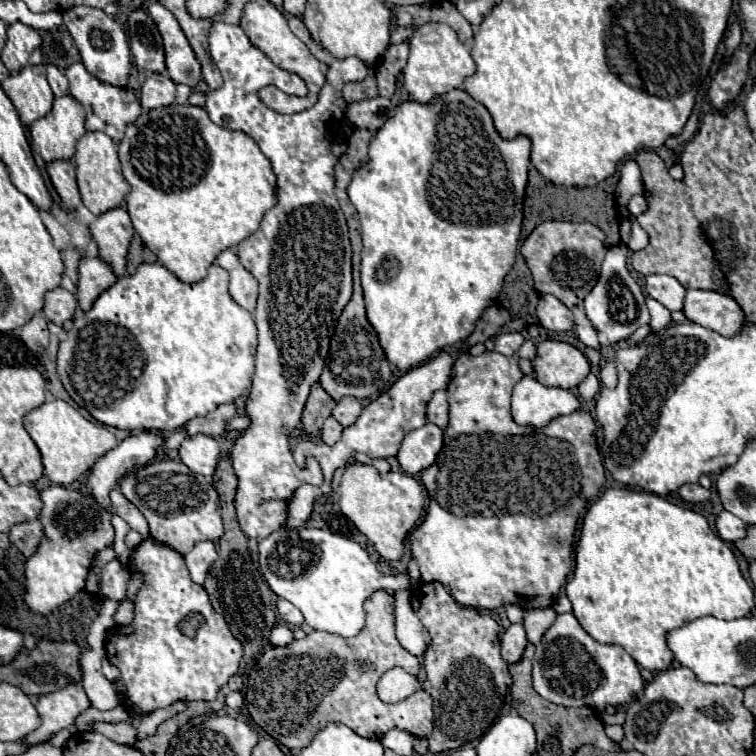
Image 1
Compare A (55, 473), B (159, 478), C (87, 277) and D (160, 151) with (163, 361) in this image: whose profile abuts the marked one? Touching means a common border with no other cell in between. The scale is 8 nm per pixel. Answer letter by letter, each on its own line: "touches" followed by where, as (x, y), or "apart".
A: touches (105, 424)
B: apart
C: touches (99, 295)
D: touches (181, 279)

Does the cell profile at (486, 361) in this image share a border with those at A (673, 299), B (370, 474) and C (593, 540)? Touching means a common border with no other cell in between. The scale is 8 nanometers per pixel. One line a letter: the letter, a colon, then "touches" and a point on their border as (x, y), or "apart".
A: apart
B: touches (425, 509)
C: touches (580, 521)

